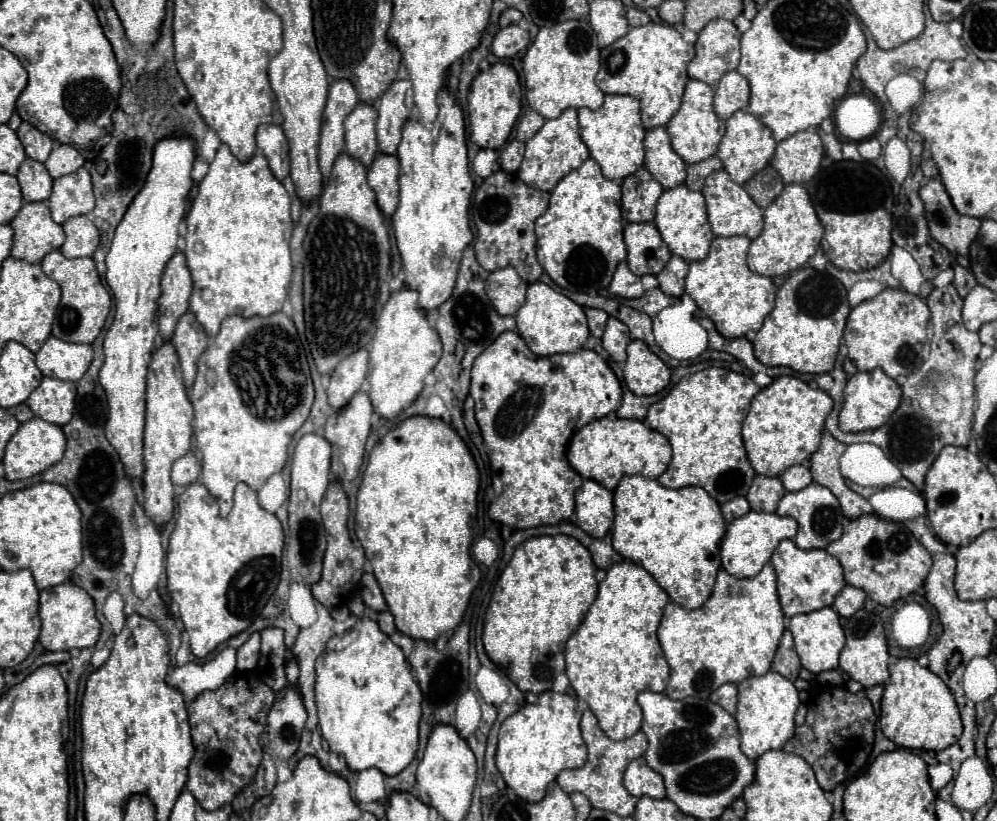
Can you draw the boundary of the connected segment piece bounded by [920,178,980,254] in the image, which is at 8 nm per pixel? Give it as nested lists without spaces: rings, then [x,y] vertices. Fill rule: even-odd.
[[[934,178],[920,188],[920,198],[932,238],[950,252],[968,254],[968,248],[980,230],[980,220],[956,212],[940,178]]]

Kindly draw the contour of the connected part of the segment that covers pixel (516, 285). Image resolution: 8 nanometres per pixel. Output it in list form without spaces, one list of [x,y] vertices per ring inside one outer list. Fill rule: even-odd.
[[[512,266],[490,272],[486,280],[486,294],[496,312],[502,316],[514,316],[518,312],[518,308],[526,300],[526,288],[528,284],[522,282],[522,278]]]

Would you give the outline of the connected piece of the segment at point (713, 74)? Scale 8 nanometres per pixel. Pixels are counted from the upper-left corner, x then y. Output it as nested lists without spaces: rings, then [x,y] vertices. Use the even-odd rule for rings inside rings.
[[[716,18],[704,26],[696,40],[696,56],[688,64],[688,76],[716,86],[718,80],[740,62],[740,32],[734,22]]]

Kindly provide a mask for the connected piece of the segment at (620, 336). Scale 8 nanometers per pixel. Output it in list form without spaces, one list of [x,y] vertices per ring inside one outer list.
[[[608,318],[608,324],[601,338],[602,346],[614,362],[624,362],[626,360],[626,346],[630,342],[630,334],[618,318]]]

